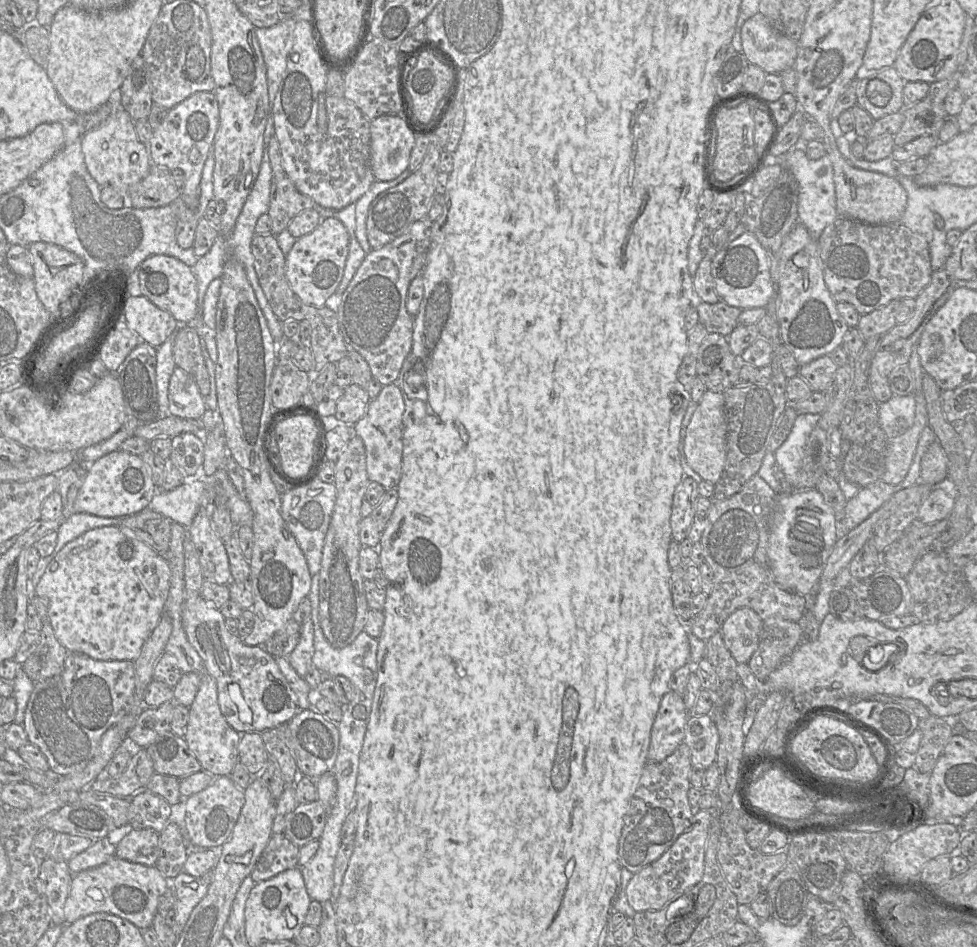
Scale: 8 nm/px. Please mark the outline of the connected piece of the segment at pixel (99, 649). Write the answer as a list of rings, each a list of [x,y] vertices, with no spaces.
[[[103,526],[93,528],[67,543],[49,563],[40,581],[34,587],[34,592],[47,608],[50,623],[57,640],[69,653],[83,654],[95,660],[131,660],[134,662],[139,657],[145,641],[156,628],[164,614],[165,602],[170,588],[170,577],[171,570],[164,557],[140,541],[131,529],[123,526]]]

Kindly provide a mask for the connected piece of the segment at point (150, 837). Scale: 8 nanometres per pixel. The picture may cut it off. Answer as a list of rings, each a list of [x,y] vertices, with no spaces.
[[[132,829],[116,845],[115,856],[146,866],[154,866],[160,855],[160,836],[152,829]]]

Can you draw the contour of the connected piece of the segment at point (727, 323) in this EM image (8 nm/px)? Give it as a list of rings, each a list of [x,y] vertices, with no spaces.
[[[724,301],[716,304],[702,302],[696,307],[699,323],[702,324],[709,333],[718,333],[728,336],[739,324],[738,317],[742,310],[730,306]]]

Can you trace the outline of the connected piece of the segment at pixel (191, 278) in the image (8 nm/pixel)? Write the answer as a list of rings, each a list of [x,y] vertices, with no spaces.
[[[152,255],[139,266],[138,279],[142,296],[168,312],[179,324],[186,324],[195,317],[198,288],[192,268],[169,255]]]

